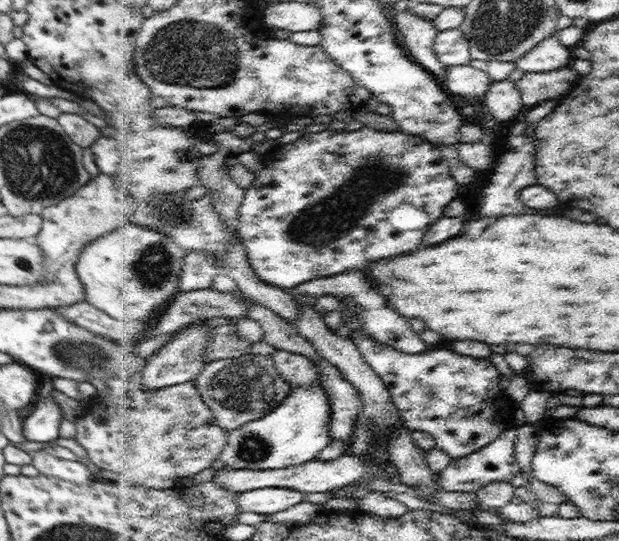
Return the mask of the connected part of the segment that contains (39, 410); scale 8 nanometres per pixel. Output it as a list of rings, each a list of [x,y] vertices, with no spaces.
[[[52,396],[35,399],[35,411],[22,422],[26,441],[52,441],[59,437],[60,423],[63,421],[62,409]]]

